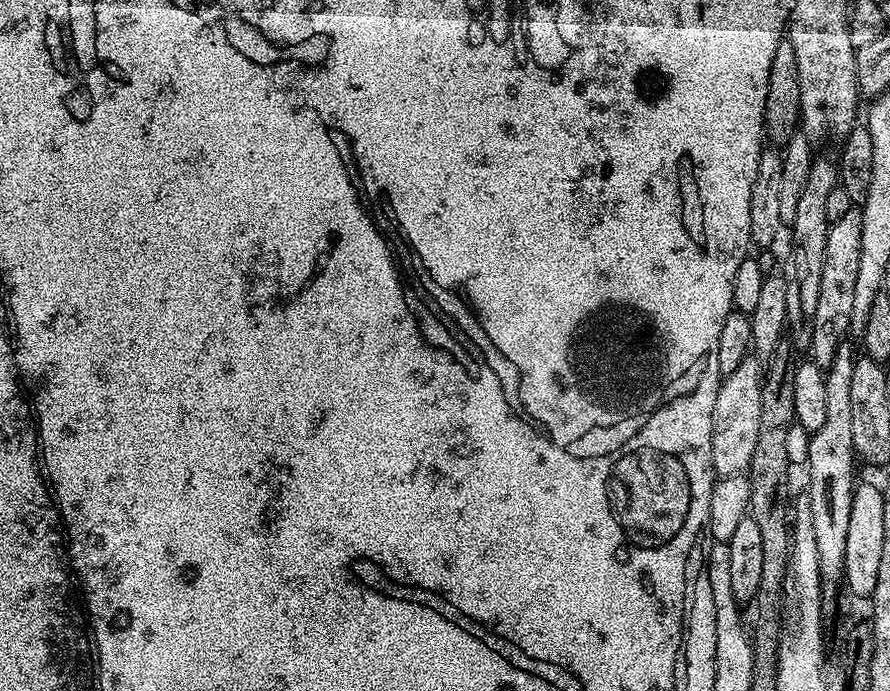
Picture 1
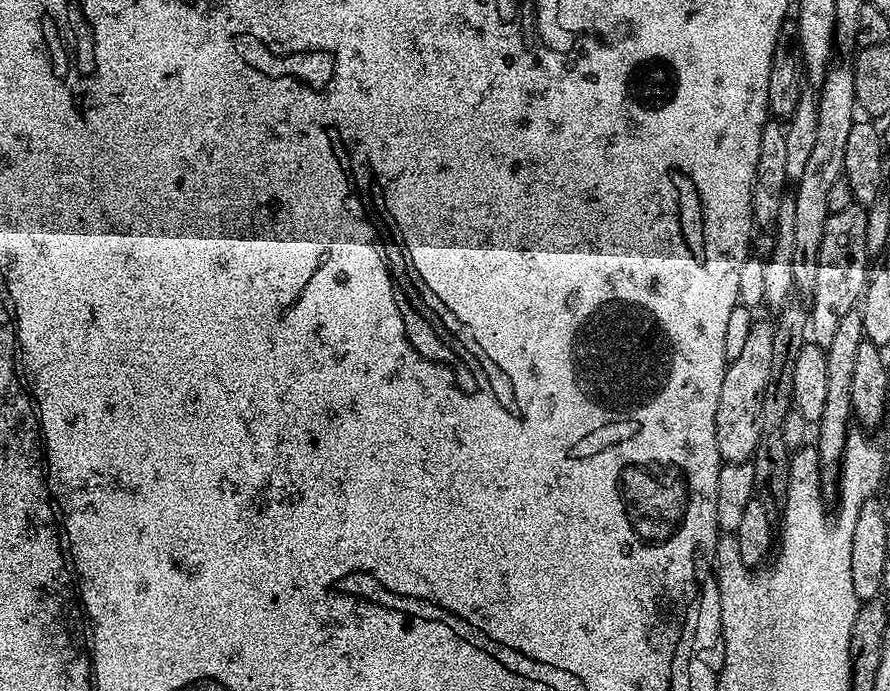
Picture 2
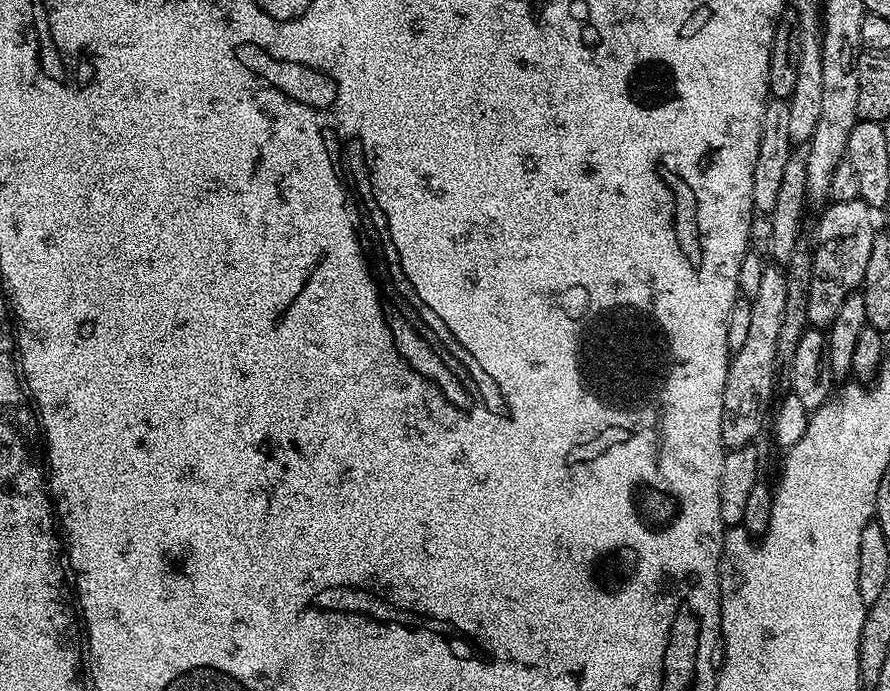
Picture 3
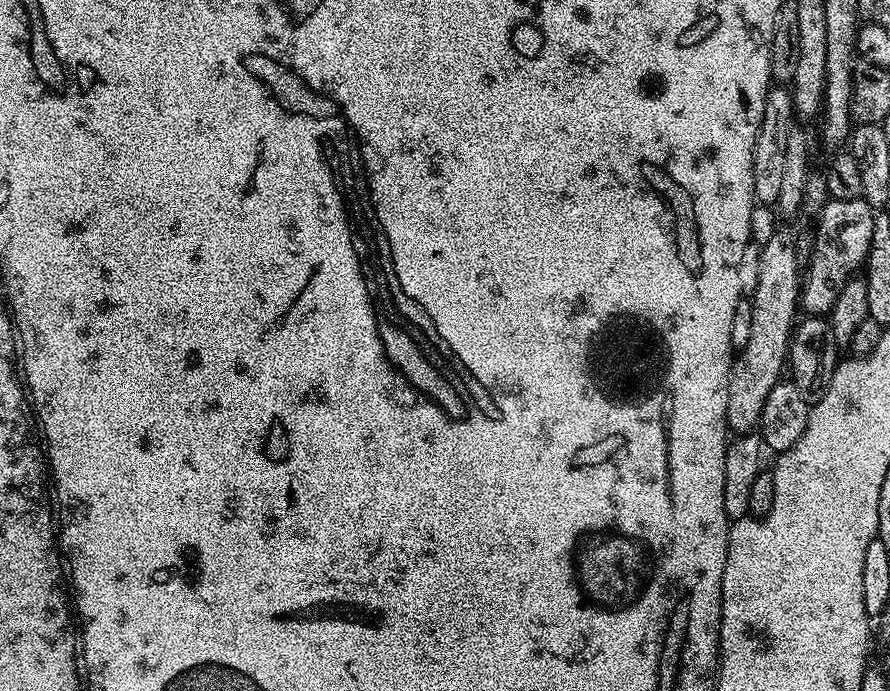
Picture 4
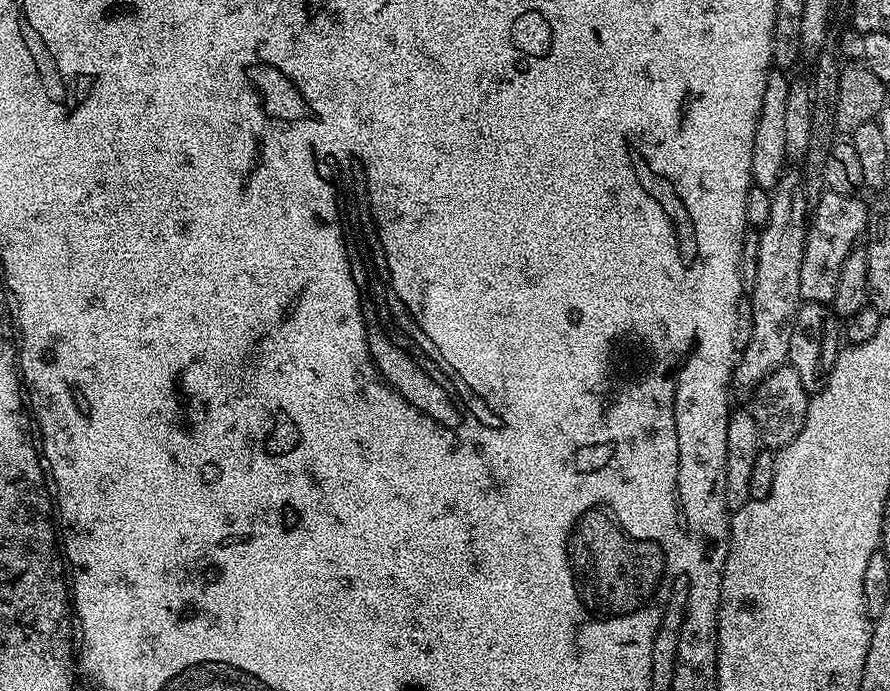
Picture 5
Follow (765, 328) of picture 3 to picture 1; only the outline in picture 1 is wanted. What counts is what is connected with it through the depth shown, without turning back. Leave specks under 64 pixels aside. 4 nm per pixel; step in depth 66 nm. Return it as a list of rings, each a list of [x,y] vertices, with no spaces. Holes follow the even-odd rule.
[[[749,354],[742,362],[742,366],[734,370],[734,374],[723,377],[720,381],[718,398],[714,398],[712,437],[710,438],[712,470],[717,477],[742,476],[747,473],[750,458],[754,454],[754,445],[758,442],[764,378],[765,365],[761,357]]]

